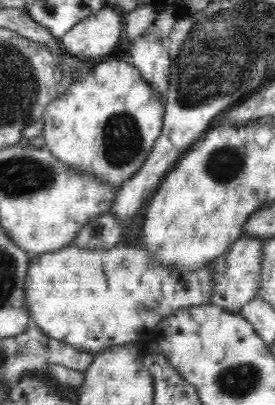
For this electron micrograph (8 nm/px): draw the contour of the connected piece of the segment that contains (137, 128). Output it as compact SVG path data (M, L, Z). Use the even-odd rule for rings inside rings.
M108 56L94 62L93 69L47 105L43 115L45 147L61 162L93 174L97 180L119 186L127 181L147 159L163 127L165 103L153 86L143 80L139 69L123 59Z

